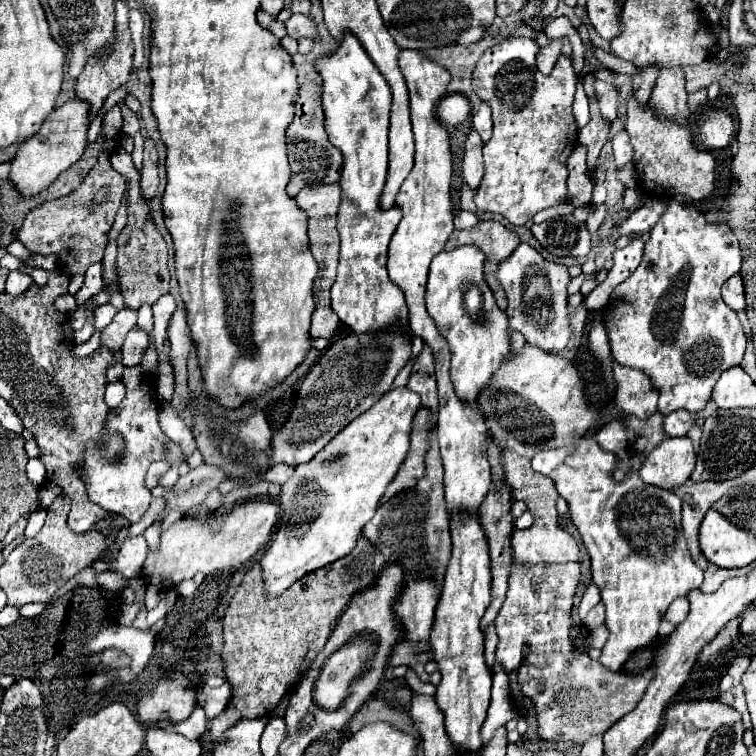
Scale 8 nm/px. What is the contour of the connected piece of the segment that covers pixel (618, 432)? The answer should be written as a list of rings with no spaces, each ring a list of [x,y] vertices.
[[[615,419],[615,421],[603,425],[593,437],[595,437],[595,441],[599,441],[601,449],[611,451],[611,453],[617,453],[617,451],[627,447],[627,435],[623,431],[621,419]]]

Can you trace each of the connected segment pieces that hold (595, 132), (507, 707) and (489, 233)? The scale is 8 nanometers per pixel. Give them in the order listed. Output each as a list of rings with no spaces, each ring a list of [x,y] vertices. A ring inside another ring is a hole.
[[[585,75],[583,85],[585,85],[585,93],[589,97],[589,107],[591,107],[591,119],[589,123],[579,131],[579,143],[587,147],[587,167],[595,169],[599,151],[603,149],[603,145],[609,141],[611,137],[611,123],[607,119],[601,117],[599,113],[599,105],[597,105],[597,97],[595,97],[595,89],[593,89],[595,77]]]
[[[495,661],[493,665],[493,693],[491,693],[491,707],[487,721],[483,725],[483,741],[489,743],[491,735],[495,733],[495,727],[505,725],[509,719],[513,719],[517,713],[513,709],[511,697],[509,697],[509,677],[507,671]]]
[[[479,221],[473,229],[463,229],[463,231],[453,231],[445,249],[455,249],[459,245],[477,245],[481,247],[481,251],[485,251],[487,259],[485,259],[485,281],[491,289],[495,289],[497,293],[495,299],[497,299],[497,305],[499,309],[507,309],[507,297],[505,297],[505,291],[503,287],[499,287],[499,281],[495,279],[495,271],[497,271],[497,265],[507,259],[515,247],[519,247],[521,239],[517,233],[509,231],[507,227],[503,227],[499,221]]]

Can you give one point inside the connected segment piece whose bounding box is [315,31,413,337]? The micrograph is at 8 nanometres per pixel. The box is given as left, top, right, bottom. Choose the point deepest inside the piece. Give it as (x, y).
(356, 99)

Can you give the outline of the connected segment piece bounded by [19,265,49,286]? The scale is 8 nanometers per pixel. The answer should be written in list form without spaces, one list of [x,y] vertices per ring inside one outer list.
[[[21,265],[19,267],[19,271],[30,275],[33,278],[33,280],[35,281],[35,283],[39,286],[45,285],[48,280],[48,276],[49,276],[49,272],[42,268],[39,268],[39,269],[30,268],[25,265]]]

